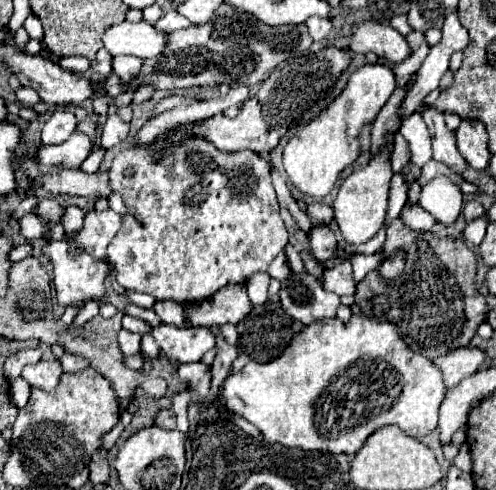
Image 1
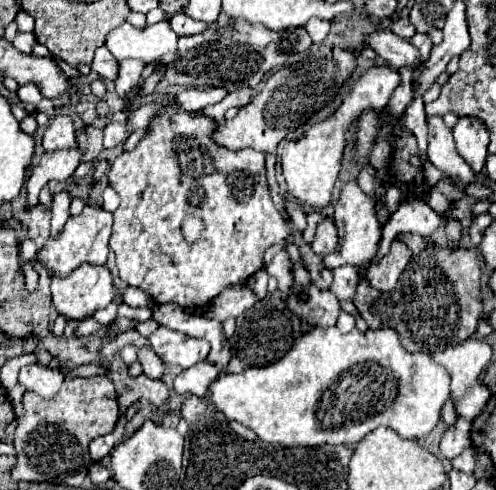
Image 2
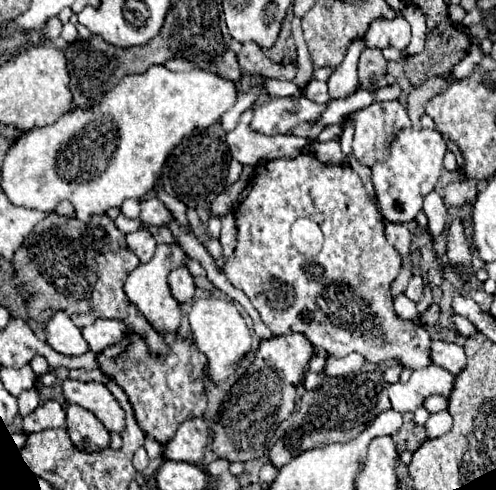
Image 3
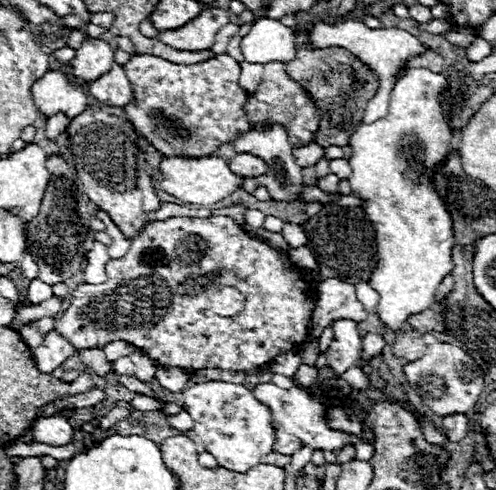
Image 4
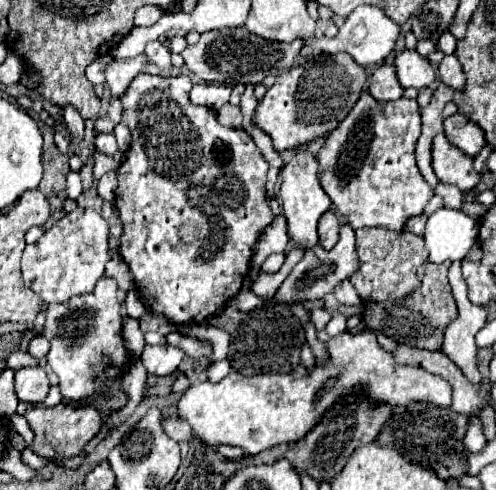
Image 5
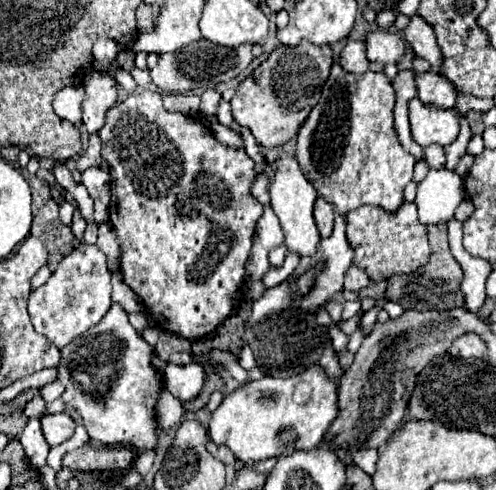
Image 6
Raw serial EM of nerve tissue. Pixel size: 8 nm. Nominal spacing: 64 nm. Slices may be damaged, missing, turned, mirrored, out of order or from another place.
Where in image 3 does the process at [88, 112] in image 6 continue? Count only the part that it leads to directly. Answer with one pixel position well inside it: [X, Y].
[450, 355]

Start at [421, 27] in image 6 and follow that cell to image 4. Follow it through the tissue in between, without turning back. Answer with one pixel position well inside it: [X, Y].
[104, 19]

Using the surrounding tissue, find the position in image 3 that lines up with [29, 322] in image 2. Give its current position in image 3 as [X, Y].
[419, 88]

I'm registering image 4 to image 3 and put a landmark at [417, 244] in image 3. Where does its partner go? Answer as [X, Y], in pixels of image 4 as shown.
[159, 389]

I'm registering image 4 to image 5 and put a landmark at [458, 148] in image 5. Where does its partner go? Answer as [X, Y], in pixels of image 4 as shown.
[184, 23]

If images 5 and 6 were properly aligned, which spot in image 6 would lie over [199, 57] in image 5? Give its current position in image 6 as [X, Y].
[162, 73]

